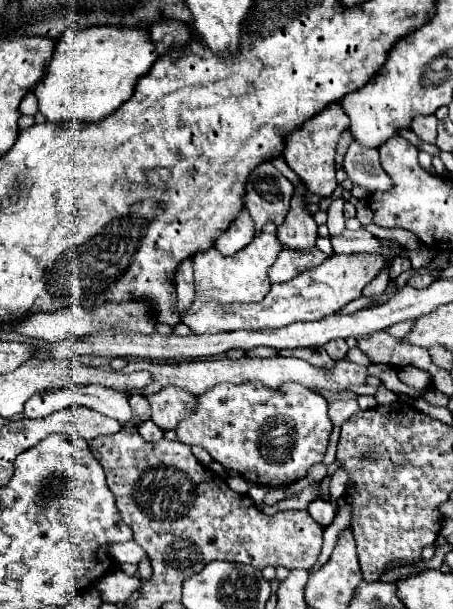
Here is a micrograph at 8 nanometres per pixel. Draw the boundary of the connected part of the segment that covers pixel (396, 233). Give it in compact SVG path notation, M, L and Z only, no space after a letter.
M369 224L369 226L363 226L365 230L369 230L373 236L379 236L379 238L389 238L393 242L397 242L399 246L403 248L419 248L421 242L419 238L409 232L409 230L403 230L403 228L383 228L383 226L377 226L377 224Z

